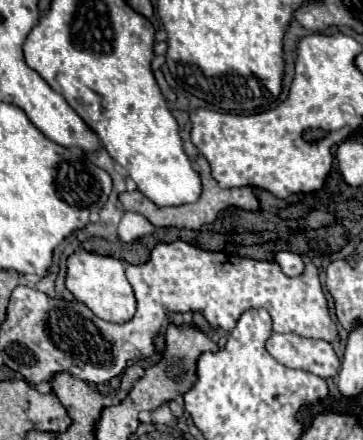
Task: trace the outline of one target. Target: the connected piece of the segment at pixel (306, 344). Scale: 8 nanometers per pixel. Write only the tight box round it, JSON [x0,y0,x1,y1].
[266,334,340,378]

